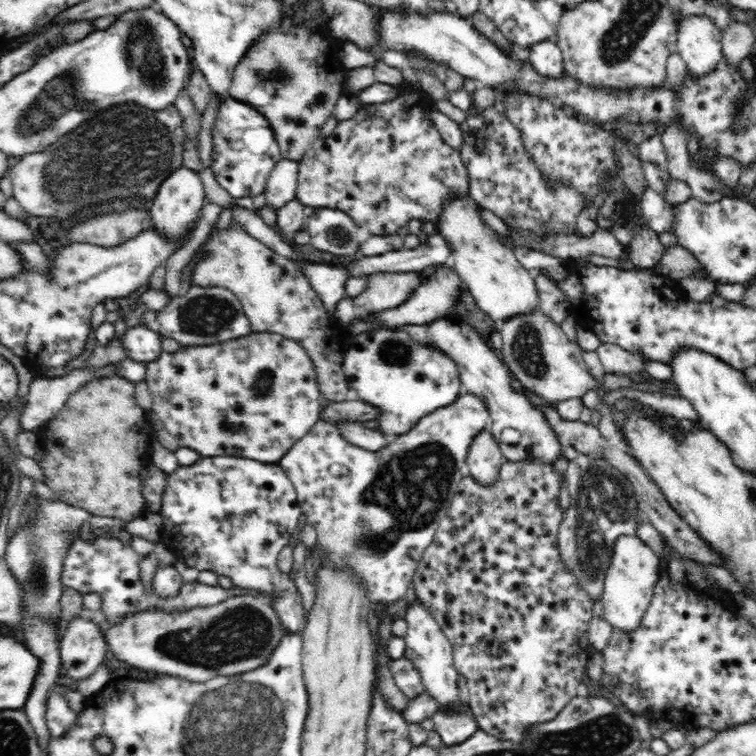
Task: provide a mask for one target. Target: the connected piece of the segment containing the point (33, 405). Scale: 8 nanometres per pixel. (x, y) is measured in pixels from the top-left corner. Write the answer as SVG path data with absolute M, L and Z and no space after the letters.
M110 363L103 367L82 367L71 370L68 374L56 378L38 377L32 380L27 394L26 406L20 414L20 431L38 432L46 422L54 418L64 408L69 396L87 382L98 378L110 378L116 375L116 364Z

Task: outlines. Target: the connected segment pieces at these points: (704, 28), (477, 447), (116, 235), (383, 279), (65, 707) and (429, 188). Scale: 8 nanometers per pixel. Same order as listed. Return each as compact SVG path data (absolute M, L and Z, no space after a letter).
M690 15L678 22L677 53L687 66L687 75L704 76L723 59L722 30L707 16Z
M486 430L479 432L470 443L465 464L469 475L478 483L489 485L500 476L504 458L493 434Z
M130 208L126 212L114 212L110 216L76 222L72 228L66 230L66 236L72 243L98 244L104 248L112 248L149 229L153 229L151 213L142 208Z
M376 273L367 277L368 286L361 295L341 298L333 320L348 326L370 313L379 313L403 303L420 286L424 277L416 273Z
M56 684L48 695L45 720L53 739L66 735L68 730L75 725L76 716L78 716L78 712L70 708L68 701L64 699L64 694L66 694L64 690L68 690L67 684L62 684L62 686Z
M402 83L395 99L361 106L350 120L338 121L332 134L327 137L320 135L298 161L295 192L298 202L316 210L340 210L351 216L352 221L369 236L397 234L411 219L422 223L440 222L446 200L452 200L454 196L470 197L470 190L461 154L444 142L425 111L432 104L434 100L424 91Z

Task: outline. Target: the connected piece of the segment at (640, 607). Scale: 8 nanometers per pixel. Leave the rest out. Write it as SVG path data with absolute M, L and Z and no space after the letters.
M620 535L612 543L610 566L606 569L601 594L603 617L614 629L632 632L638 628L662 573L661 558L637 535Z

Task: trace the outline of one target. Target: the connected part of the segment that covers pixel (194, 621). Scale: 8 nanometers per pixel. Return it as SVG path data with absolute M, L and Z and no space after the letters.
M248 593L185 611L146 609L124 615L115 625L100 619L107 647L128 668L178 676L190 682L234 676L264 666L286 633L280 624L268 599Z

